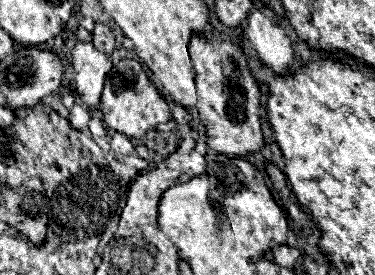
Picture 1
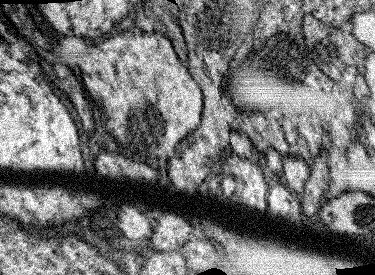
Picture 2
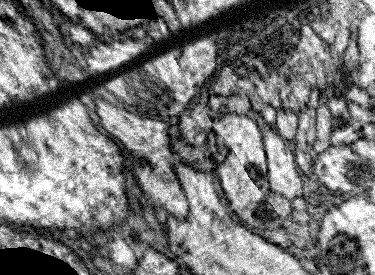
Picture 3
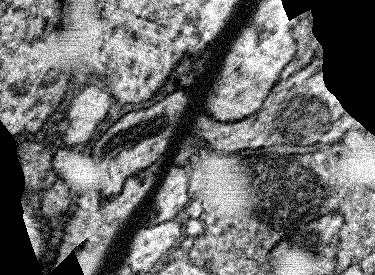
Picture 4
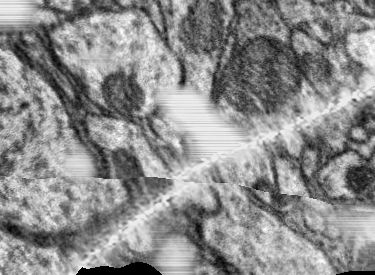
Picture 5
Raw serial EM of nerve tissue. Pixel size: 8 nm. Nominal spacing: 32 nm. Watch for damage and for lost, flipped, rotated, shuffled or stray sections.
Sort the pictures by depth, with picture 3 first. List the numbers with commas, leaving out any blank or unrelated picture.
3, 2, 5, 1, 4

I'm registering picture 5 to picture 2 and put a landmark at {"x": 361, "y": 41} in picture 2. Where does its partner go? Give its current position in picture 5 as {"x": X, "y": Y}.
{"x": 352, "y": 58}

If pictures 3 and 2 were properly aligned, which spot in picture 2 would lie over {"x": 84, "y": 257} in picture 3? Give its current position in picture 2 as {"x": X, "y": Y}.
{"x": 100, "y": 248}

